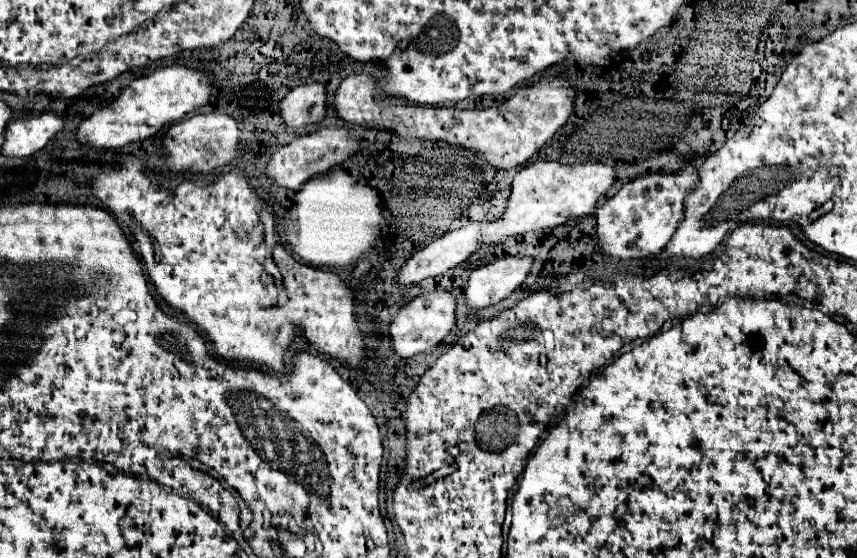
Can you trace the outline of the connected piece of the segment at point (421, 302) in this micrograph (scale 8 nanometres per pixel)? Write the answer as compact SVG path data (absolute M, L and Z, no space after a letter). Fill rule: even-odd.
M437 288L433 292L419 294L411 302L407 302L391 320L389 324L389 336L393 340L391 350L397 358L407 360L415 354L429 350L431 346L437 346L451 332L453 324L455 324L455 296L451 292Z

